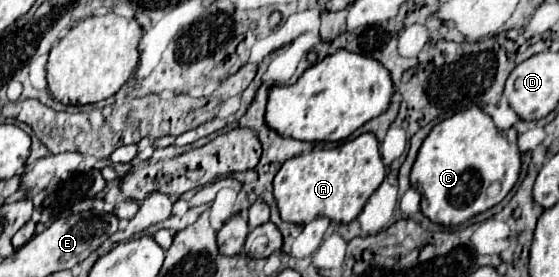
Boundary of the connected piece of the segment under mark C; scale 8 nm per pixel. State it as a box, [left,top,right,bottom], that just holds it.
[410,106,520,226]

